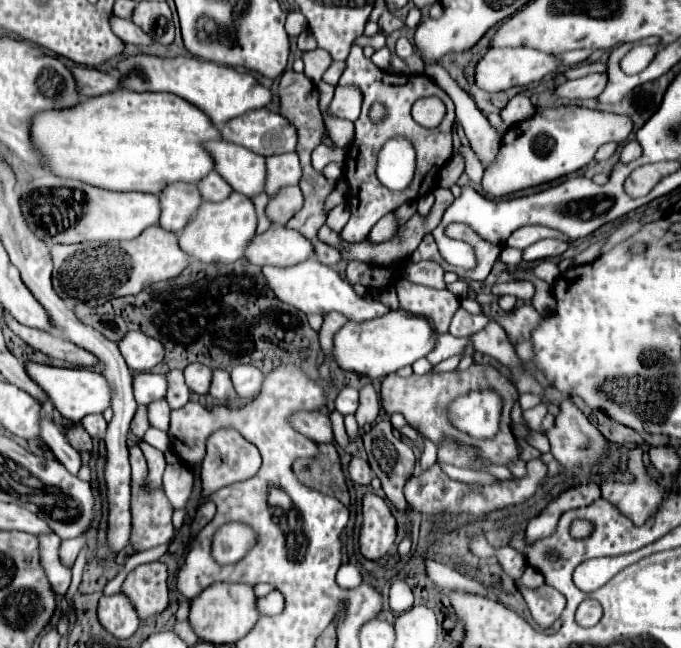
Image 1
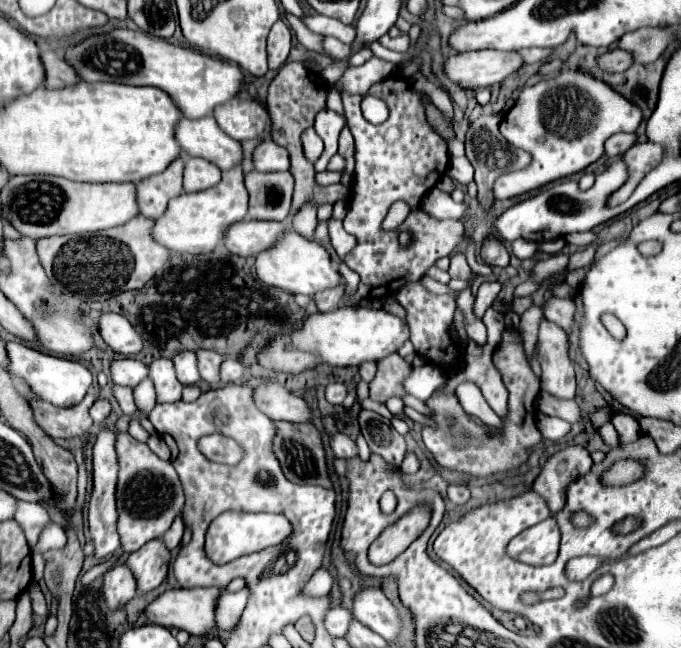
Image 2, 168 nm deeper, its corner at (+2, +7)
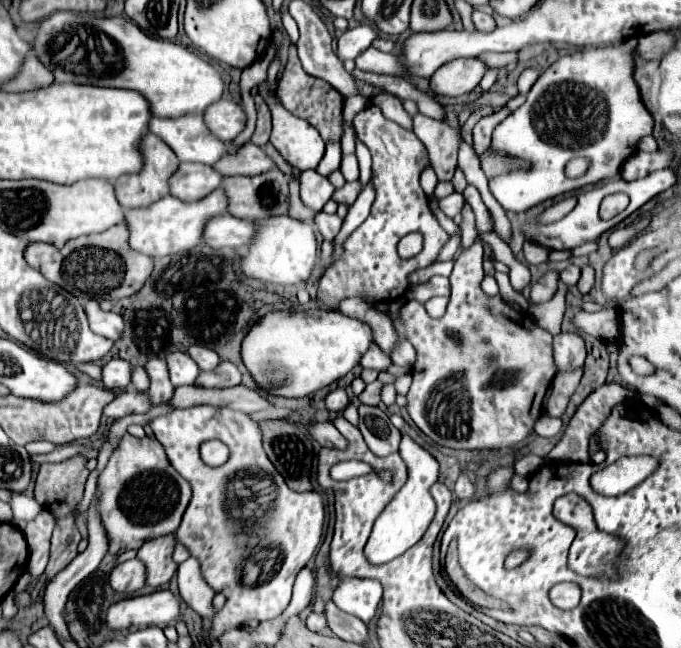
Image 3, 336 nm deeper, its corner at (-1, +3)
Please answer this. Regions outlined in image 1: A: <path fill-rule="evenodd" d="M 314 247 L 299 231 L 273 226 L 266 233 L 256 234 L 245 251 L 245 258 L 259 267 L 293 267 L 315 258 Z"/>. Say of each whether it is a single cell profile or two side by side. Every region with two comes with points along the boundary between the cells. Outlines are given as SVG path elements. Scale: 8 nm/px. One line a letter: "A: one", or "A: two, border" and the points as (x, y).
A: one

